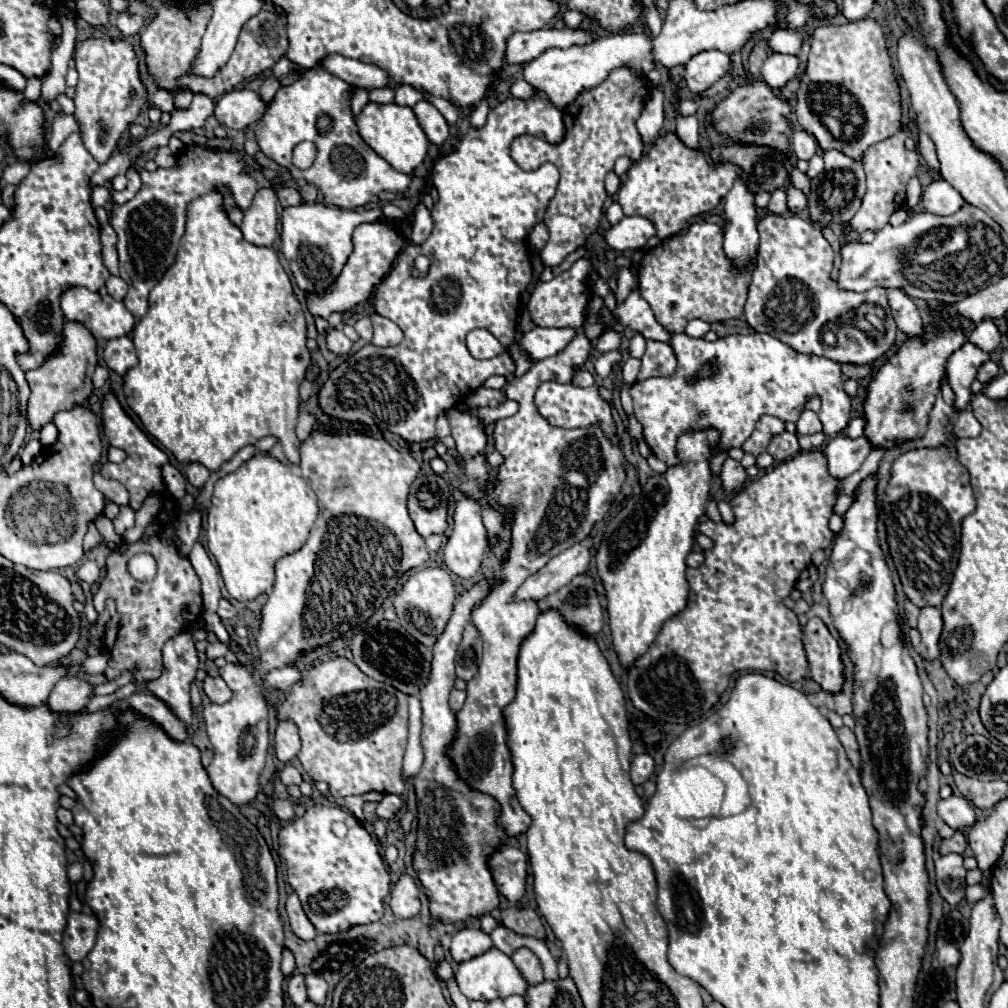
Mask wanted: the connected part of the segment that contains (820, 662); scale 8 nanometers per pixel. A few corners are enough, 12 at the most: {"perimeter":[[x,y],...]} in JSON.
{"perimeter":[[809,618],[803,644],[809,672],[827,692],[843,686],[837,640]]}

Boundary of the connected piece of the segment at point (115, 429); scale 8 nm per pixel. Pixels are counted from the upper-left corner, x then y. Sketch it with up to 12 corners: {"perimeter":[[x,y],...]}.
{"perimeter":[[109,390],[101,404],[103,436],[123,448],[121,464],[101,476],[121,482],[129,506],[165,494],[169,456],[157,448]]}

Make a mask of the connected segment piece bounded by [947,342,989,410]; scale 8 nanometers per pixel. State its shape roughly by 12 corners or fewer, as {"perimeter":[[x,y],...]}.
{"perimeter":[[965,342],[947,362],[955,408],[971,400],[971,382],[989,354]]}

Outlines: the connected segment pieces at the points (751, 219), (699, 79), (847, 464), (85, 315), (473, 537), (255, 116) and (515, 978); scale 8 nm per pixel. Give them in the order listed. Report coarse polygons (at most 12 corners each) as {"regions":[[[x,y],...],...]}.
{"regions":[[[737,176],[725,196],[725,254],[739,268],[759,244],[755,194]],[[719,50],[699,52],[685,64],[685,86],[703,94],[733,70]],[[845,434],[823,448],[835,478],[851,476],[871,448],[865,436]],[[87,288],[67,290],[61,310],[97,340],[127,336],[123,302]],[[461,498],[445,566],[473,578],[489,548],[481,504]],[[233,90],[215,102],[221,126],[243,130],[265,104],[253,90]],[[497,948],[459,964],[469,1000],[525,996],[513,960]]]}

